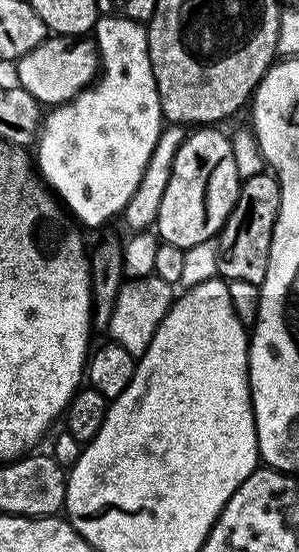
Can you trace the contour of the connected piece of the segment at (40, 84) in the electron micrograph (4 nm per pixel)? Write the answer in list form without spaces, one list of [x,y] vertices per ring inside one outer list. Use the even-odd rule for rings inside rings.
[[[51,34],[43,43],[36,45],[32,53],[24,53],[24,57],[17,59],[16,67],[17,86],[32,93],[32,97],[36,97],[38,103],[43,105],[67,103],[98,78],[100,74],[98,46],[90,37]]]

